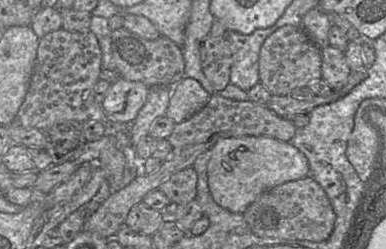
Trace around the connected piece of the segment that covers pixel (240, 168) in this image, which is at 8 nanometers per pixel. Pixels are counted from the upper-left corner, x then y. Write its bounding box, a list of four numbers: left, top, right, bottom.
[208,136,309,213]

